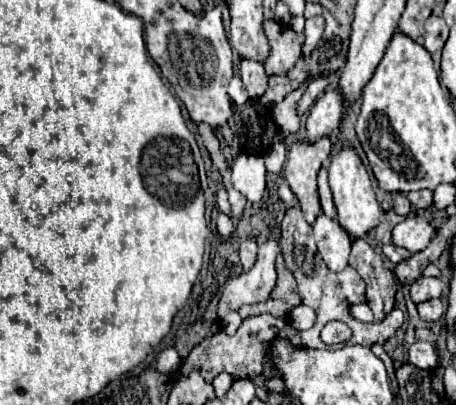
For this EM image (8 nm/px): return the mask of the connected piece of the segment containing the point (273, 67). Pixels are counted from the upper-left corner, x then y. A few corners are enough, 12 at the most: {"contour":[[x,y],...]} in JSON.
{"contour":[[266,21],[270,41],[264,69],[286,75],[302,57],[304,35],[288,33]]}

